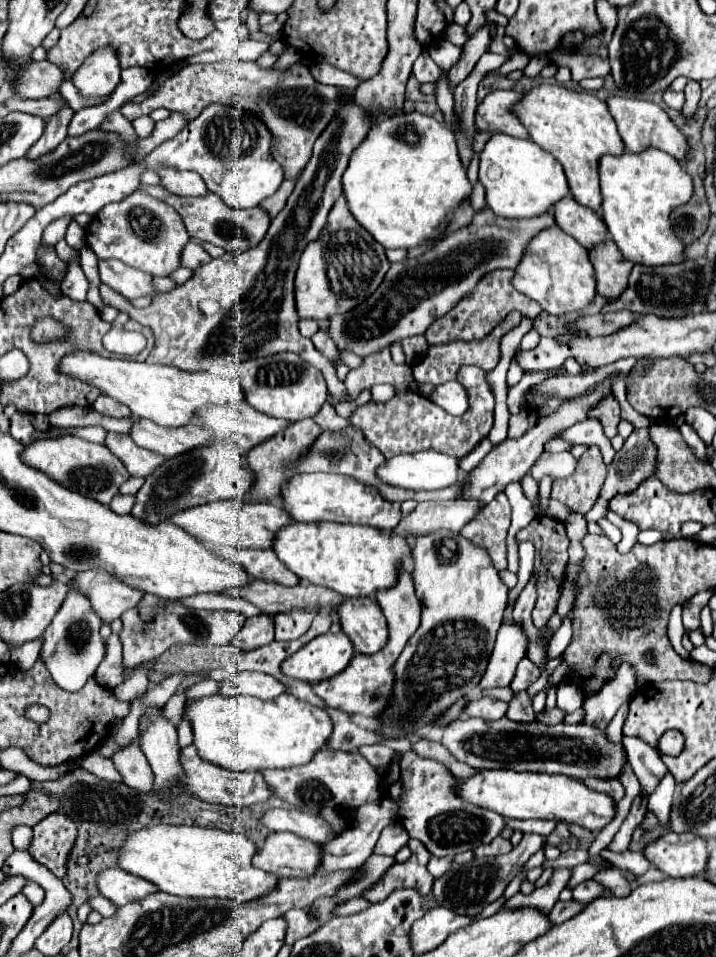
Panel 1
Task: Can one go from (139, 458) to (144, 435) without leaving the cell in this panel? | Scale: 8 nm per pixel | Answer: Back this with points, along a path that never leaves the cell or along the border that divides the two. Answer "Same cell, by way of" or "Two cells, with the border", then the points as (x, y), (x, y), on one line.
Two cells, with the border (130, 434), (134, 443), (137, 443), (144, 449), (149, 449), (154, 451), (154, 453), (163, 455), (167, 460)

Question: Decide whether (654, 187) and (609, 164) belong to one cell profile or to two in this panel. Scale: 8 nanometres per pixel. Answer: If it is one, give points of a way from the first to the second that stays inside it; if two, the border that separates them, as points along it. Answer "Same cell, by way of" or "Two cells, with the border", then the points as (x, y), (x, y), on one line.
Same cell, by way of (648, 192), (635, 182)

